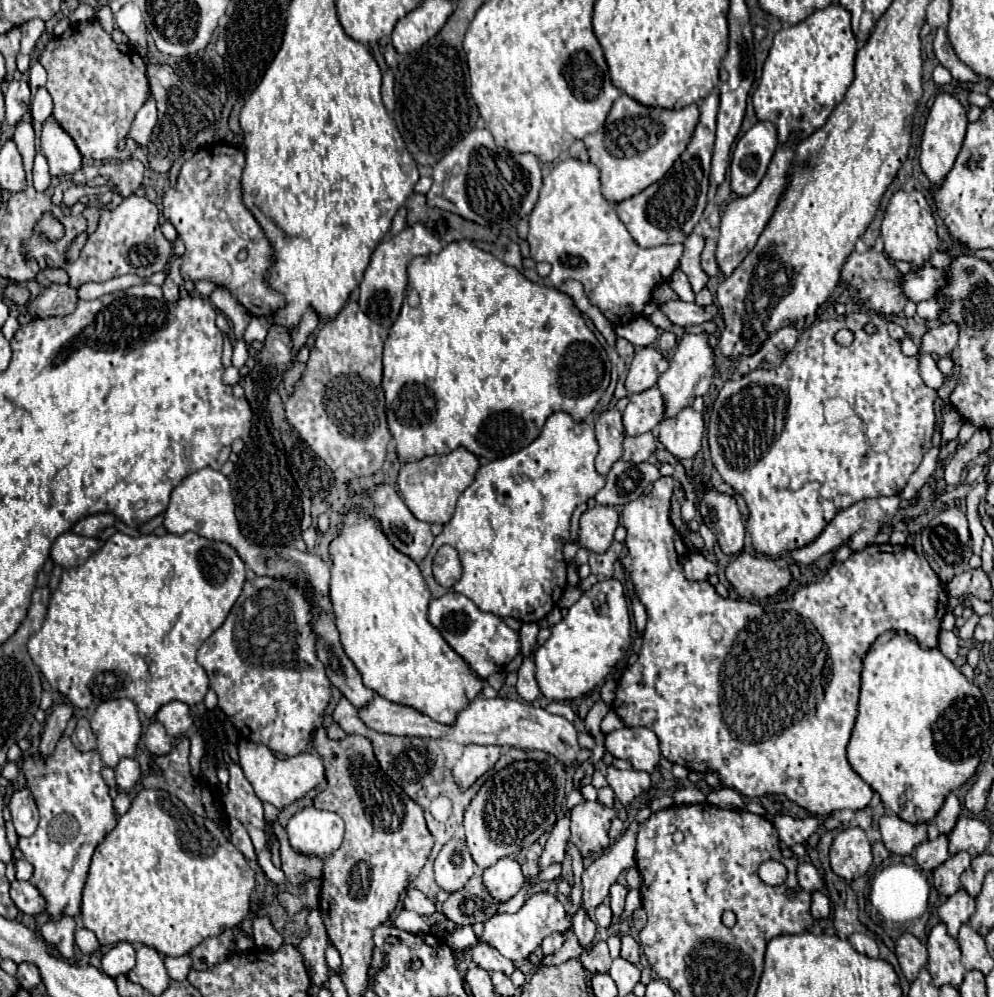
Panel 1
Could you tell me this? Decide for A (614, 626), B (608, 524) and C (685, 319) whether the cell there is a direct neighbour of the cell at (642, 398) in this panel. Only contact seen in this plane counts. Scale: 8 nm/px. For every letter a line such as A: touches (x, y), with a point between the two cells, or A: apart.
A: apart
B: apart
C: apart

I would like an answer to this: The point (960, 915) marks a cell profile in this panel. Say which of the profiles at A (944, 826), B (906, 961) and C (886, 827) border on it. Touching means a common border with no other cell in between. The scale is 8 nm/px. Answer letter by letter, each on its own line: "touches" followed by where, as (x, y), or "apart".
A: apart
B: apart
C: apart

